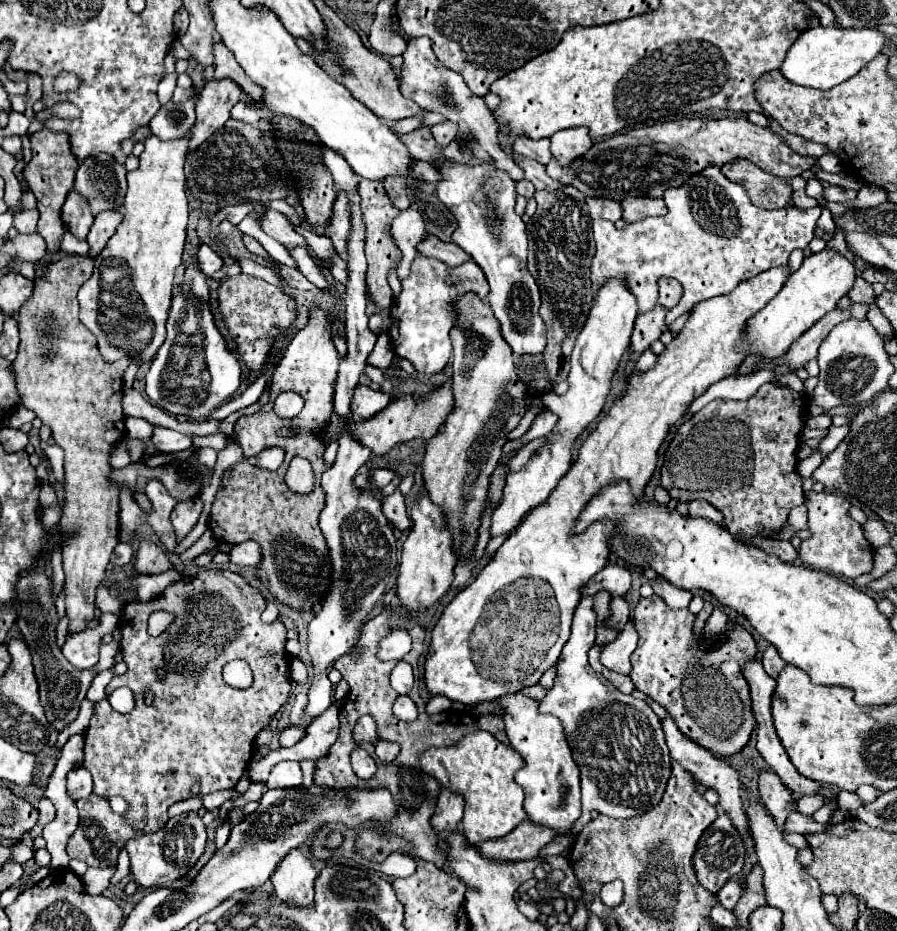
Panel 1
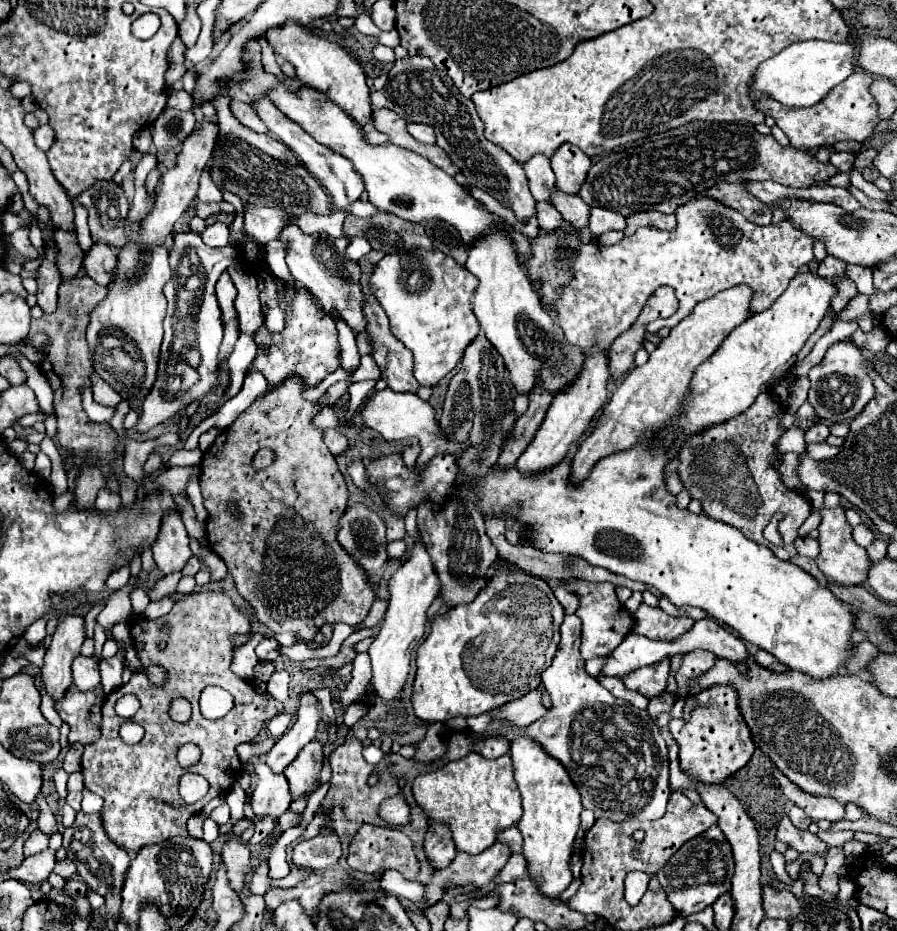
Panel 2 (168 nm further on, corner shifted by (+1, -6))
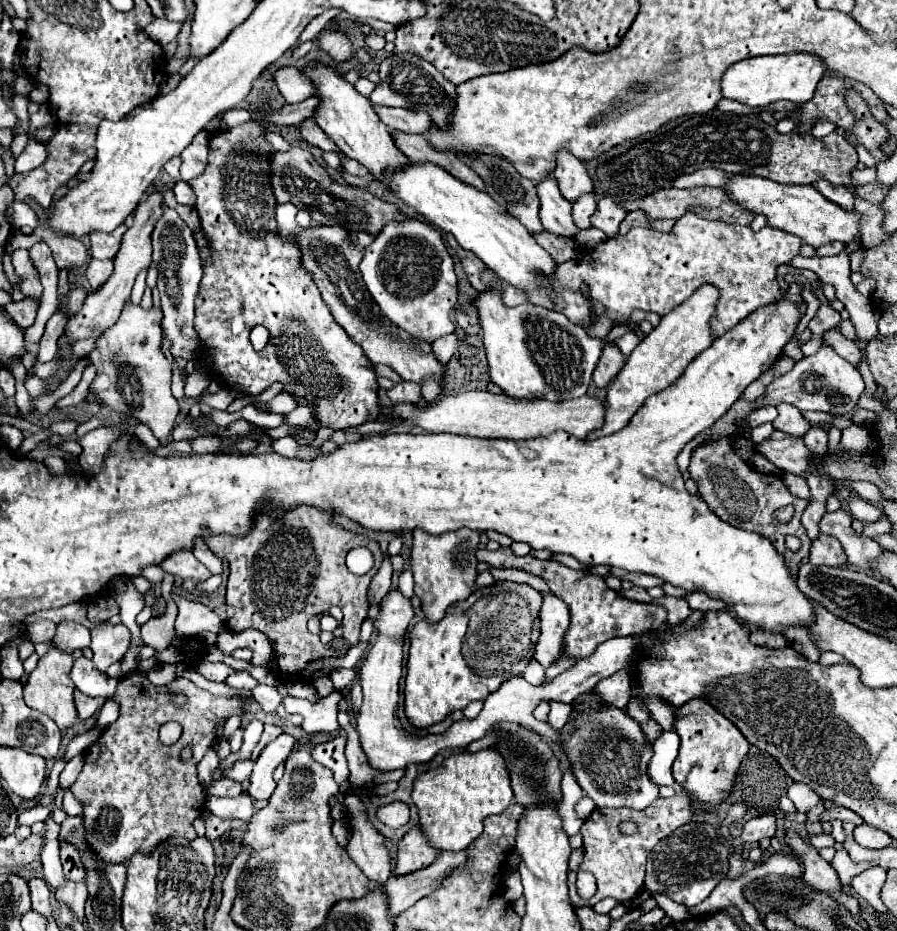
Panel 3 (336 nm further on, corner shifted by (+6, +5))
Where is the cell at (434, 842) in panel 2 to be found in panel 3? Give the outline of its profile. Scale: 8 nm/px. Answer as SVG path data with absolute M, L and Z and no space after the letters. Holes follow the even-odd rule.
M419 825L411 827L403 839L399 841L399 853L397 853L397 875L405 875L417 869L423 869L431 865L437 859L437 849L427 841L427 835Z

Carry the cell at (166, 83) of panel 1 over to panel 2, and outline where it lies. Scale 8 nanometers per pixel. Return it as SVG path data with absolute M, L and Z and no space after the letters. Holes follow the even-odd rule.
M170 63L168 70L165 73L165 80L167 85L171 85L174 82L181 79L186 72L184 64Z

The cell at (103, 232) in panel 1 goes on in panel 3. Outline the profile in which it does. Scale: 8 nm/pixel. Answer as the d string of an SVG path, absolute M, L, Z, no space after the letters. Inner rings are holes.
M91 261L87 265L87 279L91 283L93 289L97 289L99 285L103 285L103 281L107 281L107 277L113 271L113 261Z

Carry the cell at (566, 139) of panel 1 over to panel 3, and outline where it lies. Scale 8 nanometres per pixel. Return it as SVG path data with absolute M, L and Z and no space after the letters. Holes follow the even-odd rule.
M561 149L557 153L557 167L555 167L553 175L557 177L563 197L569 199L571 203L575 199L579 199L581 195L593 191L593 181L589 177L585 165L573 153L567 153L567 149Z

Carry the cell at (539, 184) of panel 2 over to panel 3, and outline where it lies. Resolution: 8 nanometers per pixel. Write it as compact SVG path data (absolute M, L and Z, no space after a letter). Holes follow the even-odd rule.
M549 173L543 181L537 181L537 197L541 201L541 223L555 235L573 237L577 227L571 219L571 203L559 193L559 185Z

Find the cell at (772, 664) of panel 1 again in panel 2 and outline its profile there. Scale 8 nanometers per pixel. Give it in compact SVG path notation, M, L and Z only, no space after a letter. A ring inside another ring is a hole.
M758 650L756 662L760 662L760 666L764 666L764 668L768 668L768 670L774 670L774 672L784 672L784 670L788 670L784 664L780 664L780 662L778 662L770 652L766 652L766 650Z

